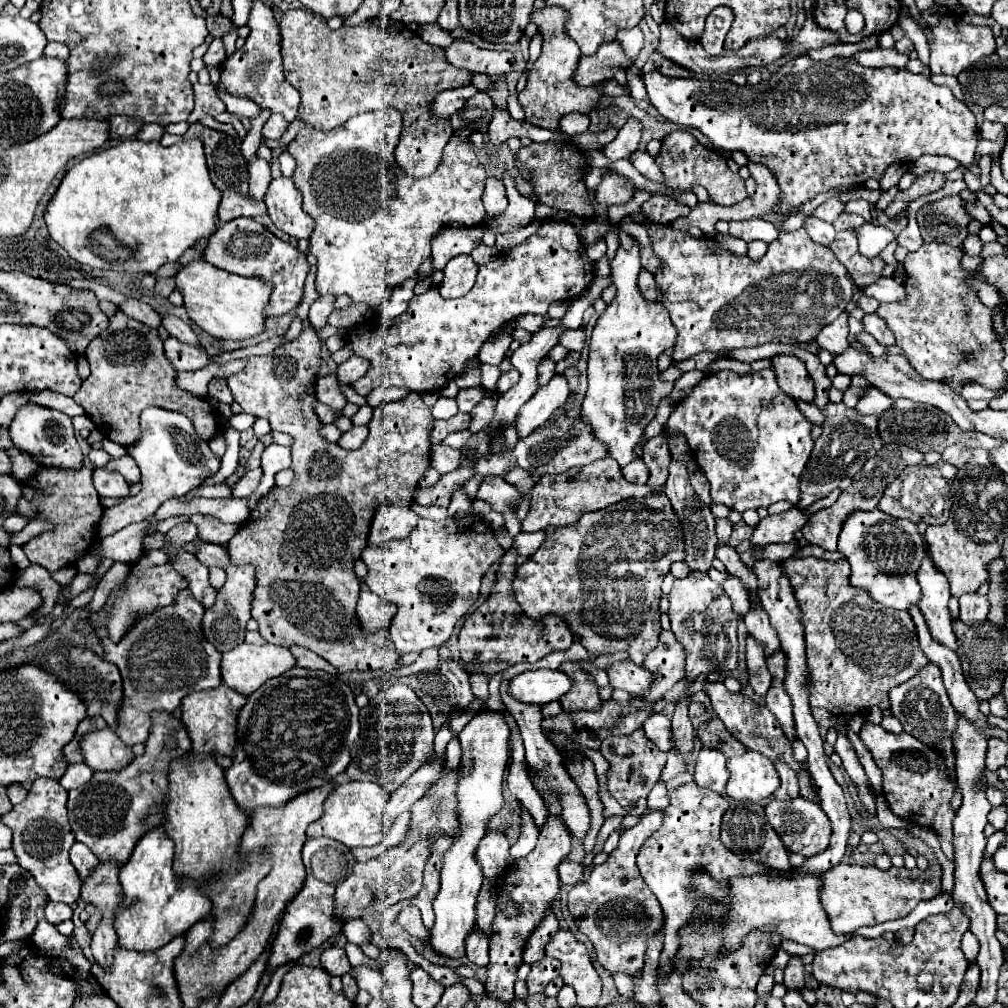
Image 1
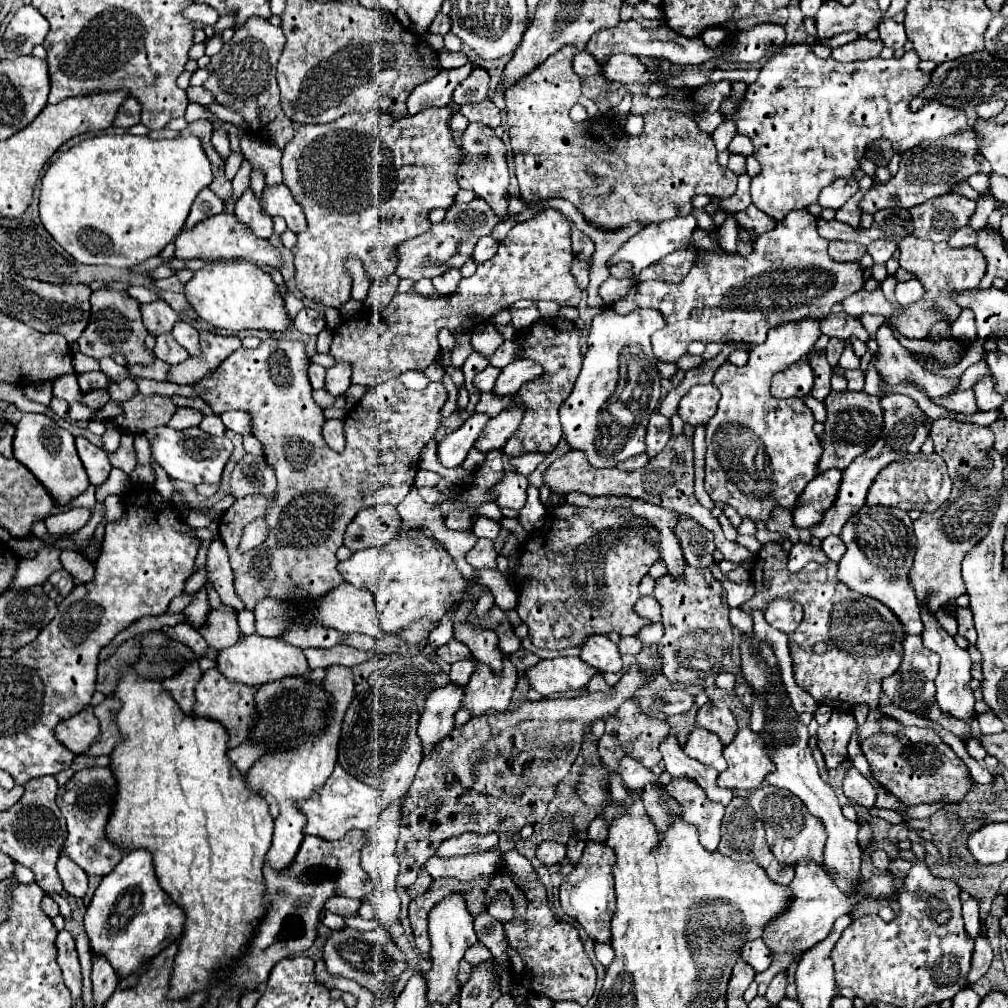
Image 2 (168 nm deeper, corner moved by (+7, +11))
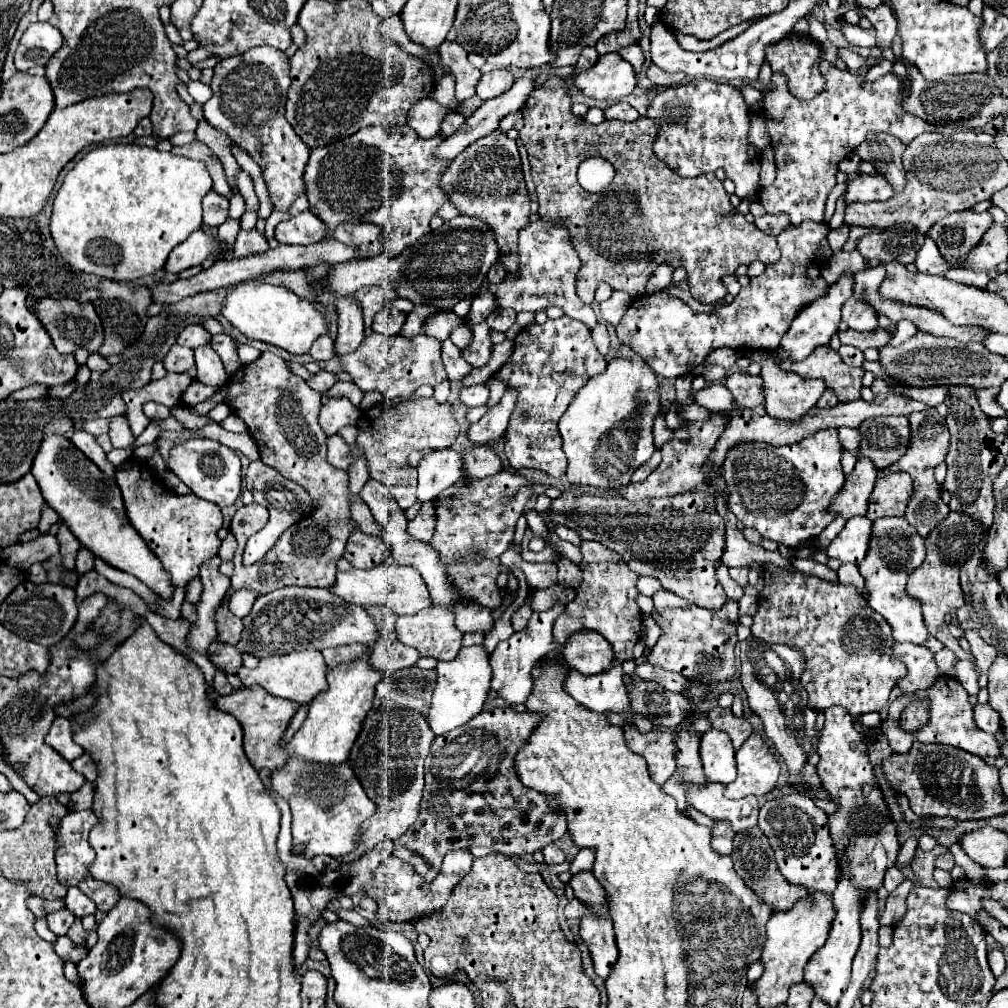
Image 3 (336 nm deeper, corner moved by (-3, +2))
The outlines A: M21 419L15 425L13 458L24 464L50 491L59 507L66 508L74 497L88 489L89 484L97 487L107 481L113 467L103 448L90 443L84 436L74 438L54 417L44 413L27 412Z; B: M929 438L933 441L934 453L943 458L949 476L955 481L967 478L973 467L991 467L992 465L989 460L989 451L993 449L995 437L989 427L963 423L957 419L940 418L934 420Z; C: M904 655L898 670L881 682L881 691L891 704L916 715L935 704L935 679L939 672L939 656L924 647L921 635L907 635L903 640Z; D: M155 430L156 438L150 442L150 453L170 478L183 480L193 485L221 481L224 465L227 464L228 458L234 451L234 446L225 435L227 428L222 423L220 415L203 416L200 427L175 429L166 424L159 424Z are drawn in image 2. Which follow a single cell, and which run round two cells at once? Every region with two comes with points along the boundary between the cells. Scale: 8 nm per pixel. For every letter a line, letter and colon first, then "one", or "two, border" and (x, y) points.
A: two, border (75, 438), (76, 452), (89, 483)
B: one
C: one
D: two, border (198, 427), (211, 435), (225, 435)

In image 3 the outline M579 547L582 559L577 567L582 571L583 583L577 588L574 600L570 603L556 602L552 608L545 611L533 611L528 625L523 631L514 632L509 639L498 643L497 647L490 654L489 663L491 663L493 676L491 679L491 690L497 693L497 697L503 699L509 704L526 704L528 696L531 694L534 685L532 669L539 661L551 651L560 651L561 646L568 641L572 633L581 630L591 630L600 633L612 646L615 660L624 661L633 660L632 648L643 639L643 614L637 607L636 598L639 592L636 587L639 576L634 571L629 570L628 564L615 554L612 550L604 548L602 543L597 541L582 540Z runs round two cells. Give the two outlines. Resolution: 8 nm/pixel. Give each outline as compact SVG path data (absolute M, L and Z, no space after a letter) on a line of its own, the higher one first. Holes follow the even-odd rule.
M582 540L579 547L582 559L577 567L582 571L583 583L577 588L574 600L566 604L565 611L556 618L553 626L554 639L564 646L572 633L591 630L600 633L612 646L615 660L633 660L632 648L643 639L643 614L637 607L639 592L636 587L639 576L629 570L628 564L612 550L597 541Z
M556 602L552 608L545 611L533 611L523 631L514 632L509 639L498 643L489 659L493 672L491 690L497 693L497 697L509 704L526 704L534 685L532 677L534 665L544 660L544 657L551 651L561 650L561 645L554 639L553 626L556 618L565 611L565 607L564 602Z

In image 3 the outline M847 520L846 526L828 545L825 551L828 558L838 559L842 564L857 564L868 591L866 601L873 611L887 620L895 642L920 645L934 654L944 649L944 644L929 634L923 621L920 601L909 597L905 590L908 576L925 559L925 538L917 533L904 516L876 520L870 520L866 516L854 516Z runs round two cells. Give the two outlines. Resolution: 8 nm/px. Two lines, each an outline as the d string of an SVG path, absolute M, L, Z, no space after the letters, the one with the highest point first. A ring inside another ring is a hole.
M866 516L847 519L844 528L826 549L828 558L844 563L861 563L866 558L872 538L873 520Z
M888 517L873 520L872 538L866 558L858 563L865 580L868 596L866 601L873 611L882 615L892 629L892 637L897 643L912 643L928 648L932 653L944 649L944 644L933 639L923 621L920 601L911 598L905 587L913 569L923 564L926 555L923 538L905 517Z

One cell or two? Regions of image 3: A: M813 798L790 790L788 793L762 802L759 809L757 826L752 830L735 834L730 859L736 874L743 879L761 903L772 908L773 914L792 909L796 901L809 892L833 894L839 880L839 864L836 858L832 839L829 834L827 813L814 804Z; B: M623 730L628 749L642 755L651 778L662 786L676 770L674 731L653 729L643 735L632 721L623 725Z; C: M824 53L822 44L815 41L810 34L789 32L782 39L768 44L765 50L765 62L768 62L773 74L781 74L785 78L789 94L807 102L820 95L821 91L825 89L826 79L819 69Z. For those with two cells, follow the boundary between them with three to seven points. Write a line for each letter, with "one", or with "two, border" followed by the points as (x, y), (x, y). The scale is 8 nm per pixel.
A: two, border (757, 825), (771, 847), (779, 872), (790, 882), (803, 886), (808, 892)
B: one
C: one

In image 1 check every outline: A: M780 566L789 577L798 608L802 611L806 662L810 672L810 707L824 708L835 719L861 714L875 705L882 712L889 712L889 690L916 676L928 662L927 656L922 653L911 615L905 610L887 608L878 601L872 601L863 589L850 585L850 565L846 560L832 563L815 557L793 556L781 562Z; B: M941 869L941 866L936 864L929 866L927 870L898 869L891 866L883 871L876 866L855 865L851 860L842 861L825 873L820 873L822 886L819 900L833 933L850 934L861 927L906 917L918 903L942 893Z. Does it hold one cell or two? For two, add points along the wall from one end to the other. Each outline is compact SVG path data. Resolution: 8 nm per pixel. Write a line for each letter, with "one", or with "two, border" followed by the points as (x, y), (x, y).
A: one
B: one

